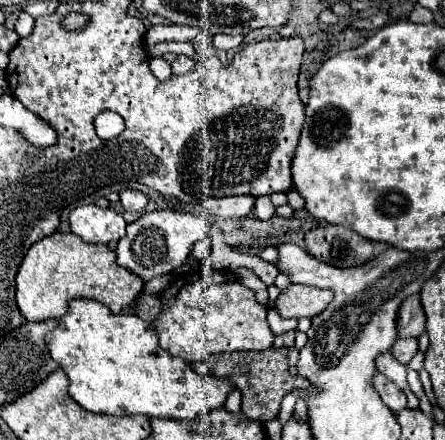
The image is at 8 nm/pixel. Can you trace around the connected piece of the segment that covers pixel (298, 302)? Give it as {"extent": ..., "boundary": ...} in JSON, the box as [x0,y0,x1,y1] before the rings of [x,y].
{"extent":[275,285,333,317],"boundary":[[[289,285],[283,289],[275,301],[275,309],[281,317],[315,317],[333,299],[333,291],[309,287],[309,285]]]}

